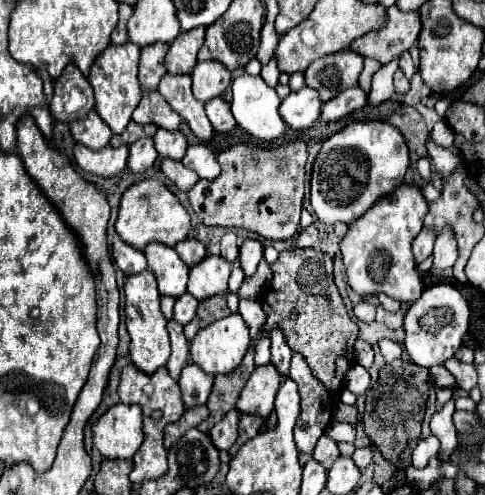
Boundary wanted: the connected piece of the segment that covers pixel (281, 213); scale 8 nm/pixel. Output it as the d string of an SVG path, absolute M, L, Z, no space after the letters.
M303 141L285 143L277 149L235 145L217 159L221 175L215 181L197 181L189 191L189 203L205 225L241 227L265 239L291 239L297 235L307 161L307 145Z

